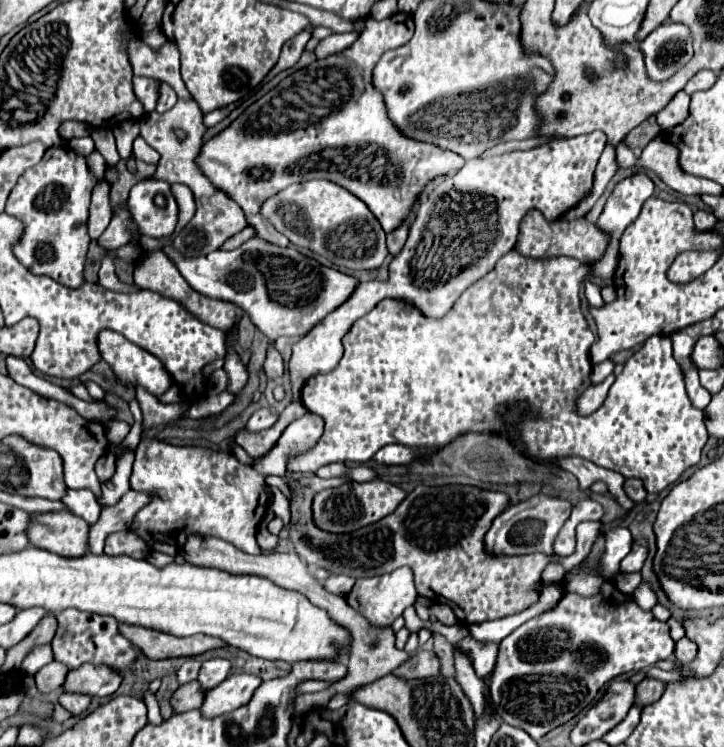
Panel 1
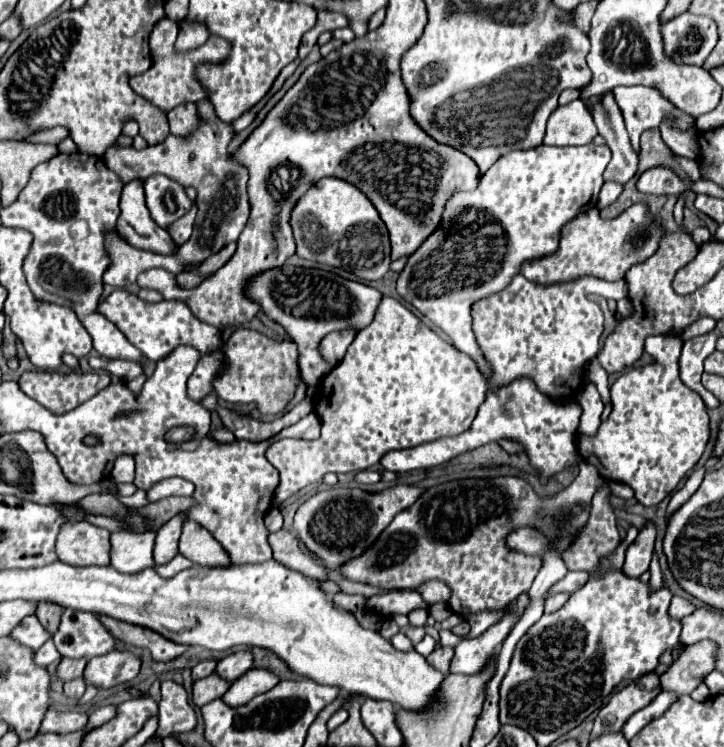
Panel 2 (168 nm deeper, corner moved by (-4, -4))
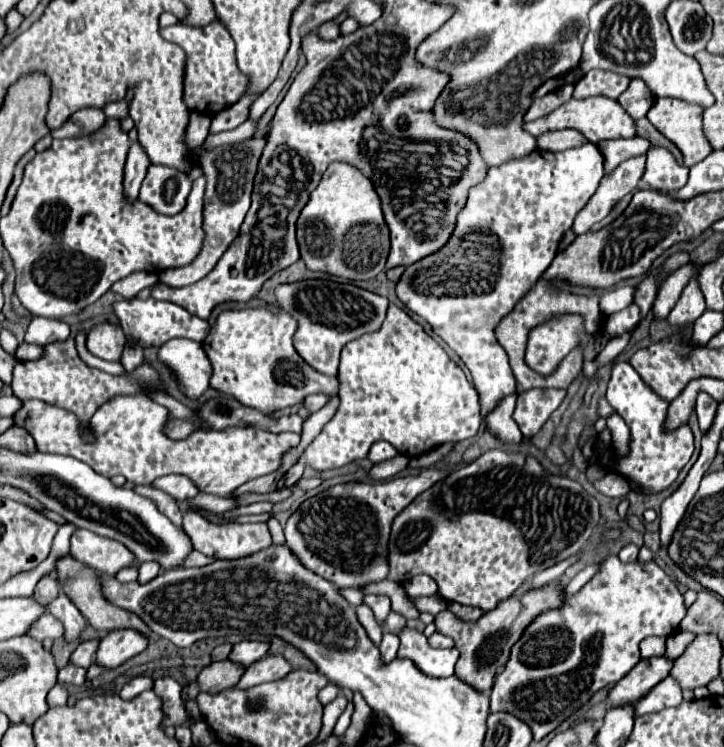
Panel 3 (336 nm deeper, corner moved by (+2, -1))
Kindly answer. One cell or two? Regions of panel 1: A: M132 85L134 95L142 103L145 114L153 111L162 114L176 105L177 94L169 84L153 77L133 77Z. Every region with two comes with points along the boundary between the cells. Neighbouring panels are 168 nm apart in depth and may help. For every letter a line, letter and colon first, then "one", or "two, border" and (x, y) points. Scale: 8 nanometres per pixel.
A: two, border (159, 81), (156, 87), (155, 110)

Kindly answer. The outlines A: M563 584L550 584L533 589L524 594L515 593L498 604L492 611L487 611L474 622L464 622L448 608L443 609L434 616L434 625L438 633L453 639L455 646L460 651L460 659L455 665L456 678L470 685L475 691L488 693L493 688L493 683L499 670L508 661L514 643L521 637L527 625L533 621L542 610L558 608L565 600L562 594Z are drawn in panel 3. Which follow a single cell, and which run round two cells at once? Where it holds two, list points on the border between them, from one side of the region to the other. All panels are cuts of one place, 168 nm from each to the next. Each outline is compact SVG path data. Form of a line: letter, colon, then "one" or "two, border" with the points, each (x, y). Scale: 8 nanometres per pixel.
A: one

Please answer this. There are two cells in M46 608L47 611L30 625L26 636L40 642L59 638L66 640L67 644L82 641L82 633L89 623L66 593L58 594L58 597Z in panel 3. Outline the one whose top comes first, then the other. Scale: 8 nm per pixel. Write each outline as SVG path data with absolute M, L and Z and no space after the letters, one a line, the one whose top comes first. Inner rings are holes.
M66 593L58 594L58 597L51 601L46 608L53 617L62 623L63 640L66 640L67 644L82 641L82 633L89 623Z
M46 611L30 625L25 635L40 642L46 639L55 640L63 638L63 626L49 611Z

